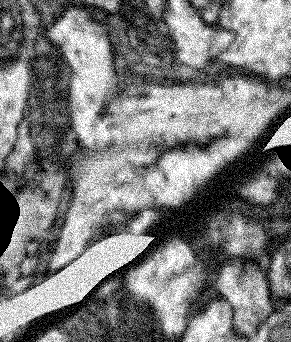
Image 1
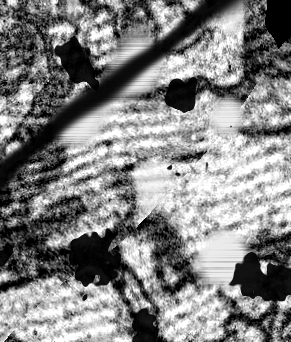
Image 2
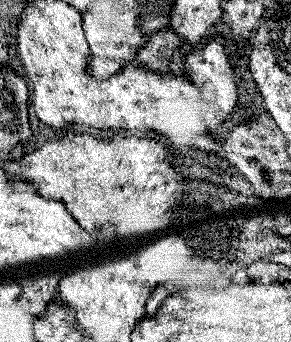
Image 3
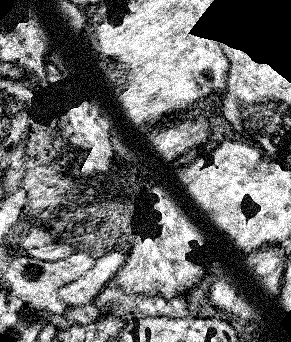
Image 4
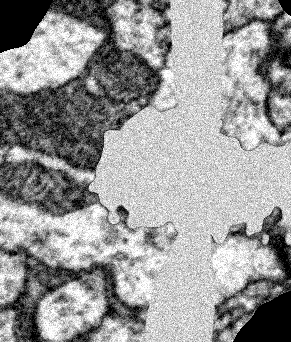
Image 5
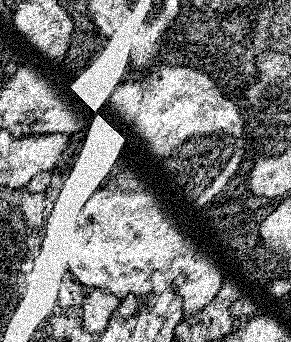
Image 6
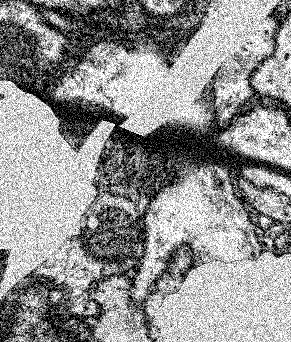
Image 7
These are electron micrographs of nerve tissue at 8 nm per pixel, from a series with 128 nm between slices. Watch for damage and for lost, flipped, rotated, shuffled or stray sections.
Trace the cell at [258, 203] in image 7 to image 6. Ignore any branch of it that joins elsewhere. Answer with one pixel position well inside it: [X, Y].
[11, 161]

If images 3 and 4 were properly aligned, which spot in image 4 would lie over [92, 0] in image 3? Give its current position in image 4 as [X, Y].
[282, 267]

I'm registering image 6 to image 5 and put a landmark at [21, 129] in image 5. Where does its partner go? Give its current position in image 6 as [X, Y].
[229, 196]

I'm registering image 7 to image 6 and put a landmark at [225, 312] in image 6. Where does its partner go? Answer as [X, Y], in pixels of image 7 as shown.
[95, 316]

